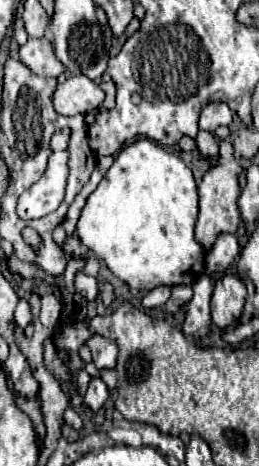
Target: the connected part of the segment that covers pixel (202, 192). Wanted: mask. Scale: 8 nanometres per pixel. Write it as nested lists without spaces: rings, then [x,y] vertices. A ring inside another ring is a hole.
[[[222,141],[220,143],[220,163],[216,167],[212,167],[202,177],[202,181],[198,185],[200,213],[198,213],[194,237],[196,237],[196,241],[204,249],[210,249],[220,233],[236,233],[236,229],[240,225],[240,211],[238,211],[240,185],[238,185],[238,173],[240,173],[240,165],[238,165],[238,161],[234,157],[232,143],[230,141]]]

